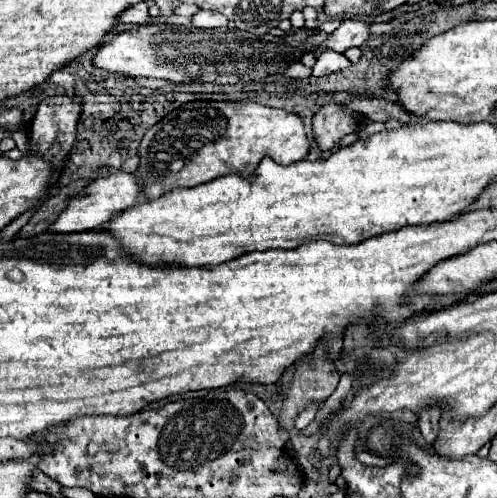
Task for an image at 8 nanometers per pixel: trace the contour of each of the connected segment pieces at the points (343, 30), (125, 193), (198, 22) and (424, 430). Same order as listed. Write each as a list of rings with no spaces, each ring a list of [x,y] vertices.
[[[348,19],[348,21],[342,21],[342,25],[328,37],[328,41],[324,41],[324,45],[316,45],[314,55],[320,55],[322,51],[328,51],[328,49],[344,53],[350,47],[360,47],[368,37],[370,37],[368,23]]]
[[[118,171],[108,177],[100,177],[90,181],[80,193],[72,195],[68,207],[58,215],[58,219],[48,227],[50,233],[78,233],[78,231],[92,231],[102,227],[106,221],[112,219],[112,213],[122,213],[140,201],[140,185],[136,175]]]
[[[198,11],[192,17],[192,25],[198,29],[208,29],[208,27],[228,27],[228,19],[216,11]]]
[[[428,407],[428,409],[424,409],[422,413],[420,413],[420,419],[418,419],[418,427],[420,427],[420,433],[422,433],[422,437],[426,439],[426,443],[434,443],[434,439],[436,439],[436,431],[438,431],[438,419],[440,419],[440,411],[442,411],[442,407]]]

